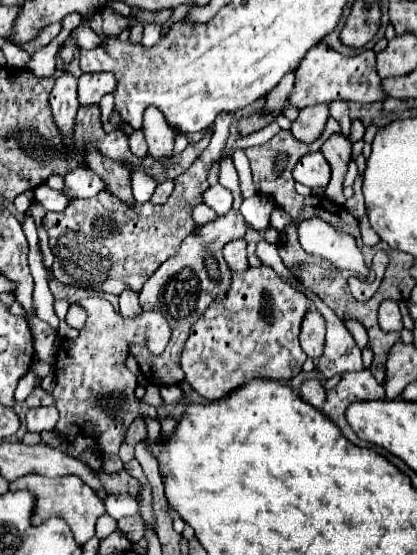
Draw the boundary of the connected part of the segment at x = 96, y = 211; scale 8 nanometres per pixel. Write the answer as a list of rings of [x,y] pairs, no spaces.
[[[221,112],[213,124],[213,136],[209,146],[201,156],[185,170],[179,178],[175,178],[173,194],[165,204],[135,204],[129,208],[115,196],[107,192],[99,192],[87,200],[71,200],[63,212],[47,212],[43,220],[43,228],[49,236],[49,246],[55,254],[53,276],[75,288],[93,290],[93,292],[109,292],[121,294],[125,288],[133,288],[135,292],[147,282],[147,278],[165,262],[169,256],[177,254],[181,240],[193,232],[195,222],[191,220],[191,210],[201,204],[197,202],[205,192],[207,172],[223,156],[223,148],[229,138],[229,126],[235,120],[233,112]]]

